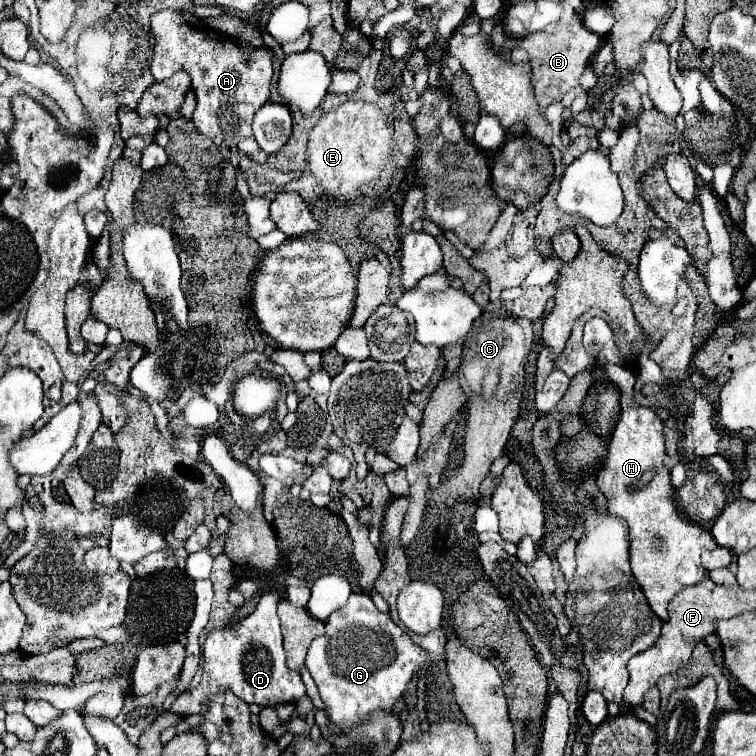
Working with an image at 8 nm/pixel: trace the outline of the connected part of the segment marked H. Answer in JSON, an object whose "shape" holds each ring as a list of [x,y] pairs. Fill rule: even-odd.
{"shape":[[[607,365],[605,369],[621,393],[621,417],[615,425],[605,463],[597,475],[597,485],[607,499],[607,511],[627,521],[631,539],[631,571],[639,585],[645,583],[643,593],[651,609],[667,621],[667,605],[677,591],[683,589],[683,583],[699,583],[707,577],[699,557],[701,551],[713,549],[717,543],[709,531],[689,523],[677,511],[671,475],[665,465],[663,423],[653,409],[635,403],[635,375],[621,365]],[[657,541],[661,543],[661,549],[655,549]]]}

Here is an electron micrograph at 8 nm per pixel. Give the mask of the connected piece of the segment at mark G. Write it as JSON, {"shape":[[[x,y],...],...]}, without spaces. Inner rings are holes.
{"shape":[[[353,593],[341,609],[329,615],[325,627],[325,635],[309,645],[305,667],[319,687],[329,719],[343,729],[351,729],[377,709],[391,711],[413,673],[427,661],[427,653],[393,623],[389,613],[381,613],[367,593]]]}

